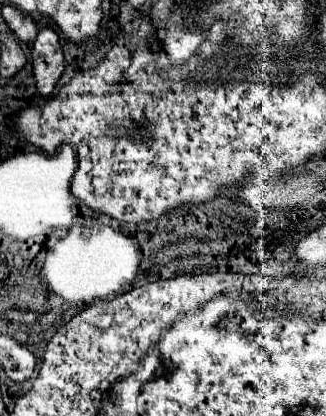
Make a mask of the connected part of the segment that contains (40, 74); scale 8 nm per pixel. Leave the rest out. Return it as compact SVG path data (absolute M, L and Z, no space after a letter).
M43 27L33 43L33 73L41 95L49 95L63 73L63 49L59 35L51 27Z

